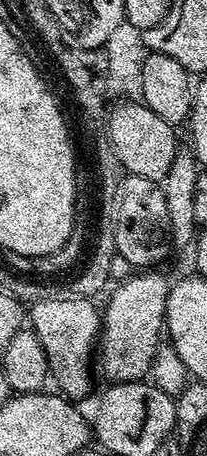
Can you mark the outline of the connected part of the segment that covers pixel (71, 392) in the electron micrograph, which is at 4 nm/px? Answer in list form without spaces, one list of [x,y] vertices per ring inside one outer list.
[[[67,296],[68,298],[44,298],[30,306],[30,329],[36,333],[48,357],[51,377],[56,378],[59,393],[69,400],[84,398],[92,390],[92,366],[94,370],[94,351],[98,346],[98,335],[102,330],[102,318],[92,298]]]

